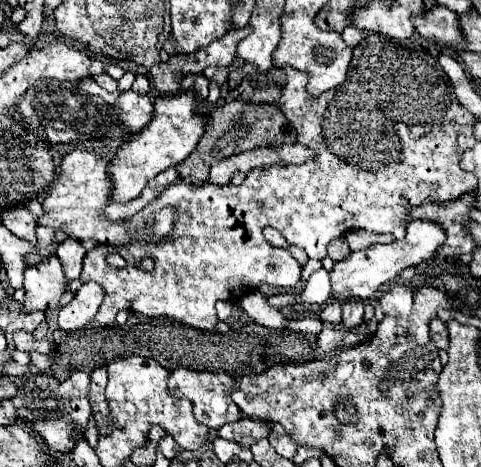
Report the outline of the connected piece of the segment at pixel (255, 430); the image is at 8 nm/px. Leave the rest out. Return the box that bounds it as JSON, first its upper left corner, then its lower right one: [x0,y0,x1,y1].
[219,418,271,448]

